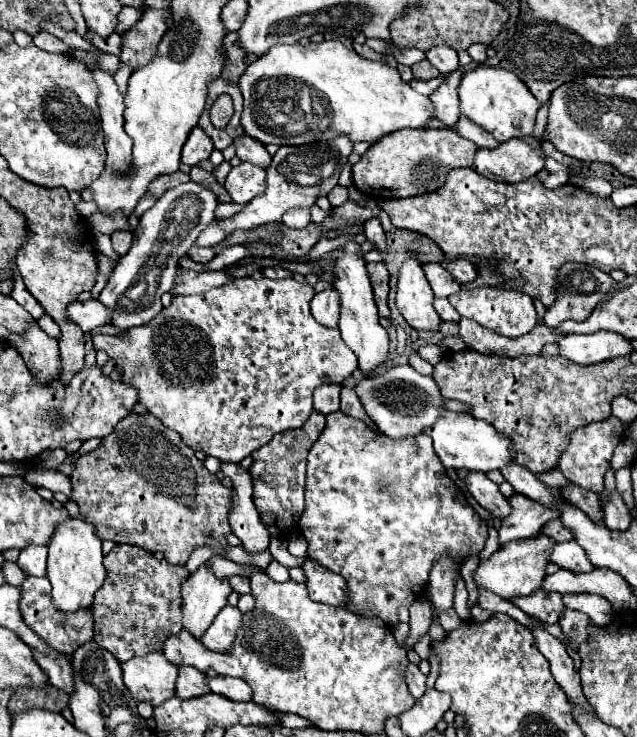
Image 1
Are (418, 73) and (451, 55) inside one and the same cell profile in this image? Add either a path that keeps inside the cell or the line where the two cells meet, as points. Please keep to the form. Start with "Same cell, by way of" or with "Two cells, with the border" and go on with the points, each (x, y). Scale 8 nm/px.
Two cells, with the border (426, 59), (435, 68), (437, 68), (437, 70), (439, 70), (440, 75)

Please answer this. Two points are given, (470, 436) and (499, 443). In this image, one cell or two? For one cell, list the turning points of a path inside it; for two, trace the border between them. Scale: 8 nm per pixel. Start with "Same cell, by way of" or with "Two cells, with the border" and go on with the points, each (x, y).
Same cell, by way of (484, 441)

